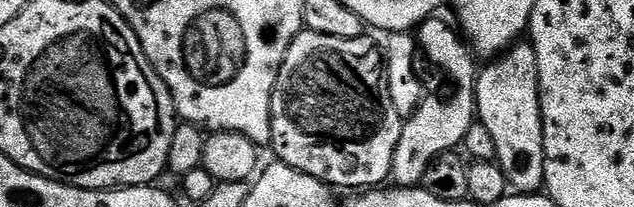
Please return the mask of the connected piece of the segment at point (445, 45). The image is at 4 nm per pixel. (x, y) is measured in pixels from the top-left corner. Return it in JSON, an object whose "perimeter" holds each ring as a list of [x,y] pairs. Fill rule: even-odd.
{"perimeter":[[[432,17],[420,23],[417,28],[417,43],[427,54],[427,59],[443,74],[443,84],[439,87],[435,99],[439,102],[439,111],[435,111],[435,99],[431,93],[424,94],[421,105],[415,114],[405,120],[401,141],[397,141],[397,153],[393,157],[391,179],[400,188],[422,184],[427,166],[436,155],[456,150],[462,144],[465,133],[477,122],[475,109],[475,81],[477,78],[476,56],[470,46],[461,38],[460,32],[451,27],[443,17]]]}

